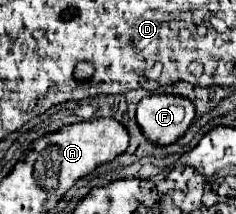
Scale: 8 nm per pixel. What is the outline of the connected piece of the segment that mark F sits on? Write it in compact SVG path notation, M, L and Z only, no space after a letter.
M152 94L140 100L136 122L148 142L154 146L170 146L194 122L194 104L182 96Z

